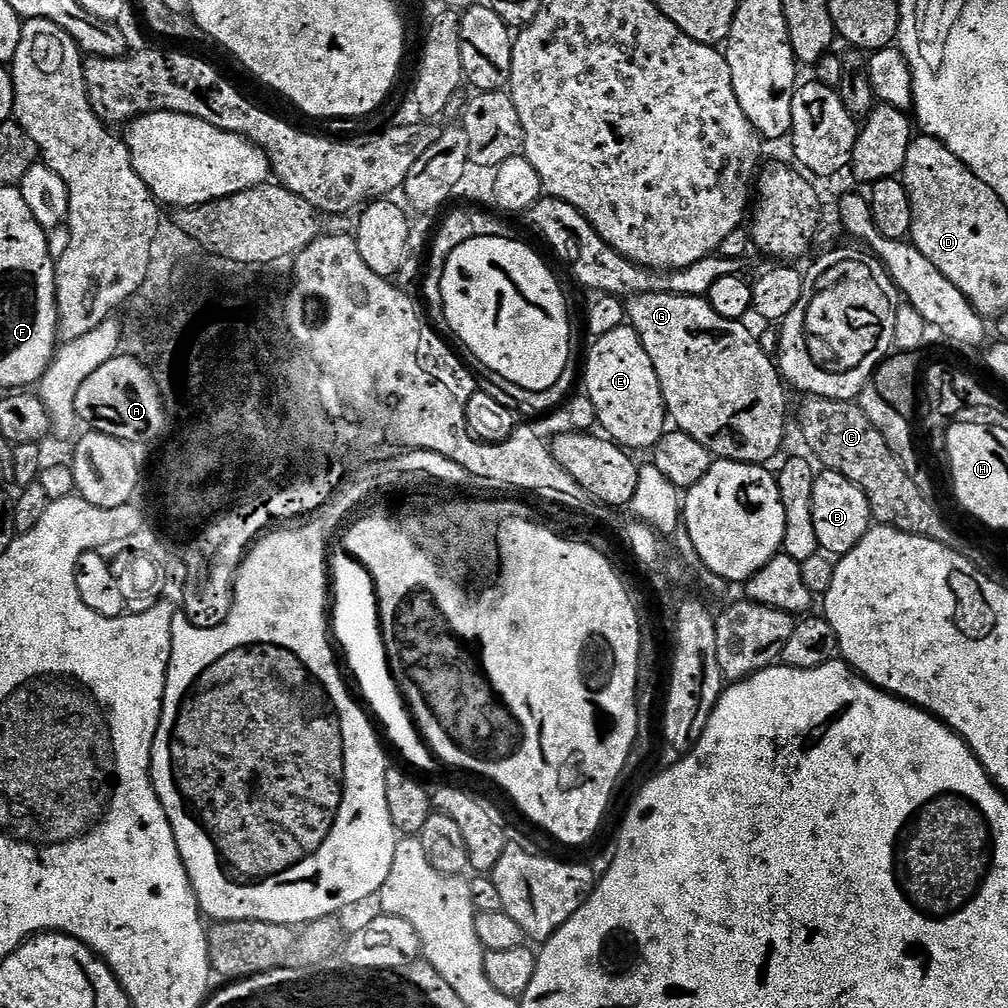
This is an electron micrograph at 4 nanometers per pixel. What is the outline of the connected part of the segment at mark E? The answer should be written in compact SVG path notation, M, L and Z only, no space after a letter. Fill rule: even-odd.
M622 326L595 339L584 364L583 391L594 404L599 431L625 450L655 448L665 434L664 420L666 424L669 415L662 398L662 386L658 386L658 374L654 374L654 362L650 362L642 338L638 338L631 326Z

